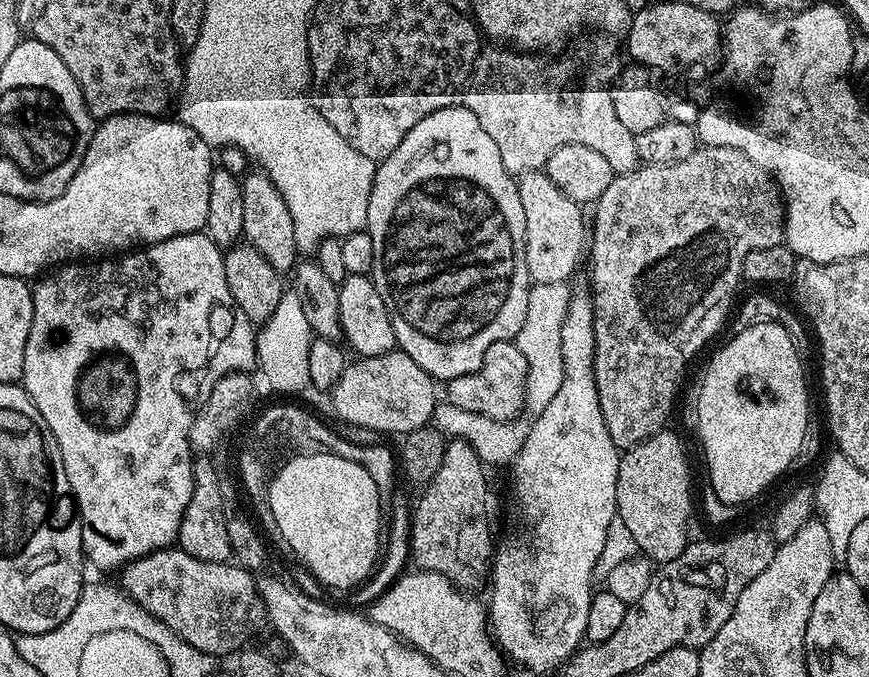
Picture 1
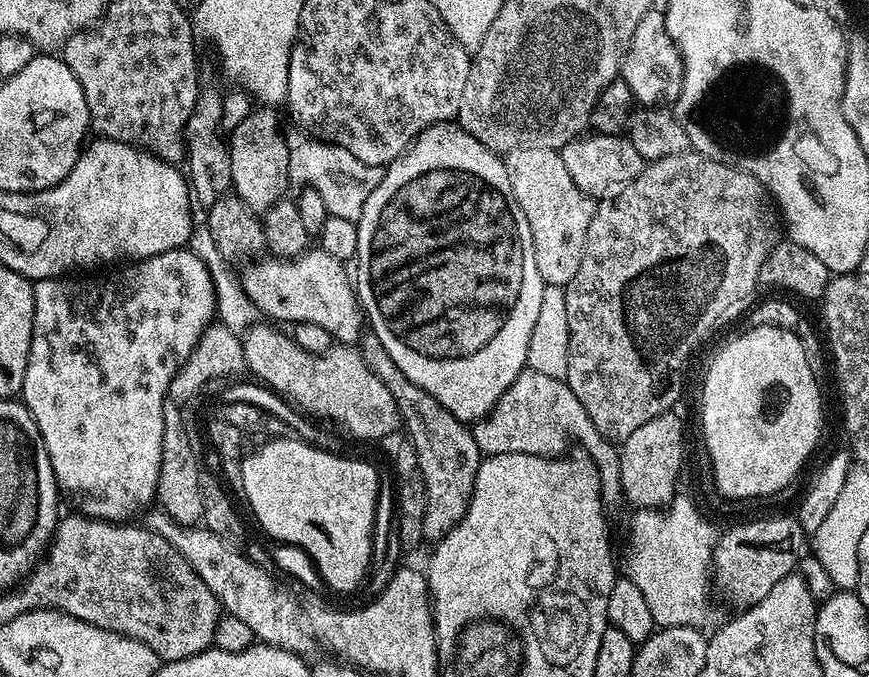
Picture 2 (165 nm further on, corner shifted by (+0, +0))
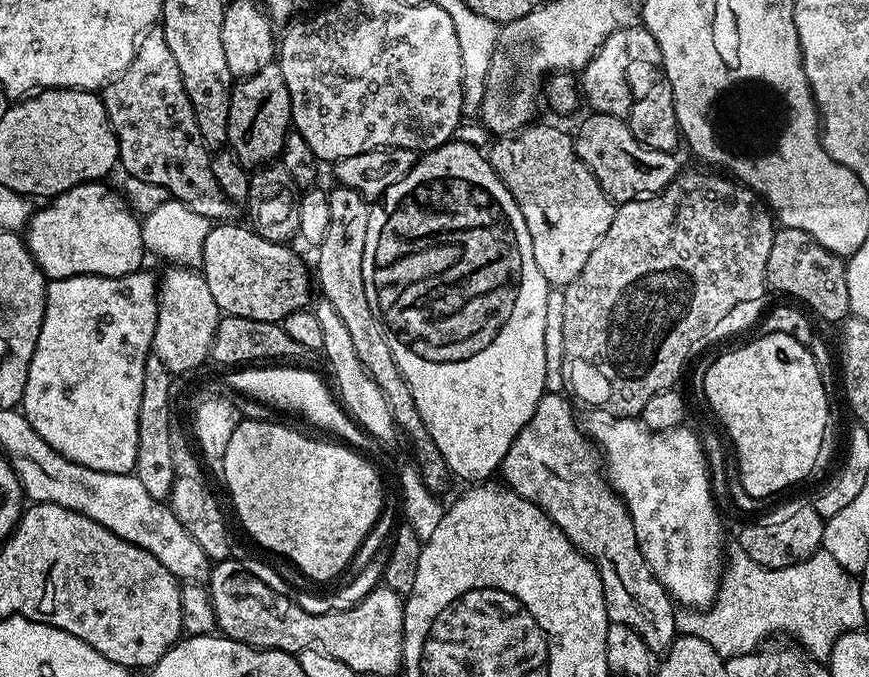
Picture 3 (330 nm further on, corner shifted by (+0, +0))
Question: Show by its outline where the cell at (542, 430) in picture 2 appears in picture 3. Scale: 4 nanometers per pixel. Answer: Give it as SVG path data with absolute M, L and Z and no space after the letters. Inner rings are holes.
M546 394L538 402L538 410L534 410L534 418L530 418L530 422L526 422L526 426L522 426L522 430L518 434L518 438L514 438L514 442L510 446L510 450L506 450L506 458L502 458L500 463L499 475L502 477L503 483L511 488L513 492L518 493L522 498L526 498L530 502L534 502L538 507L547 514L556 525L570 538L570 542L576 545L584 555L589 556L596 564L596 569L600 572L602 578L602 586L604 587L604 601L608 607L608 618L613 624L625 624L634 629L641 638L646 642L646 646L653 654L663 654L667 652L668 647L672 645L678 633L676 630L676 614L677 605L674 603L668 592L657 582L654 574L650 570L650 566L646 562L646 558L642 554L642 550L638 546L638 538L634 534L634 522L630 518L628 508L623 500L612 491L611 484L608 483L603 471L602 460L598 455L597 449L594 447L593 441L586 435L583 427L578 423L578 416L572 413L570 405L564 401L565 397L560 394Z

